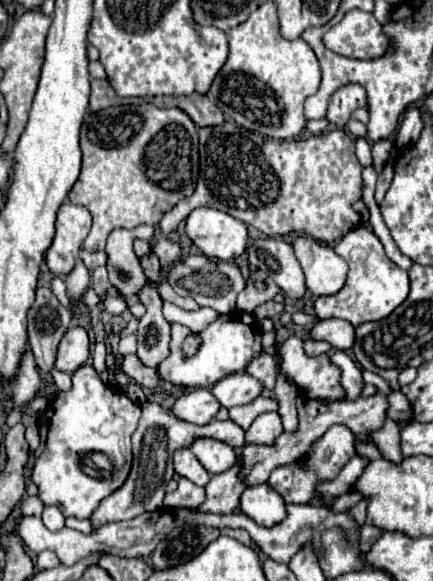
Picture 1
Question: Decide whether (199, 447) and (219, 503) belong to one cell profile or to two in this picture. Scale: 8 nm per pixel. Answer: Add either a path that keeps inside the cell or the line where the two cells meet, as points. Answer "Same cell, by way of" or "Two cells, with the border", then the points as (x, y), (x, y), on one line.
Two cells, with the border (211, 475), (226, 472), (229, 468), (231, 468), (231, 466), (235, 465), (235, 462), (238, 462), (239, 460)

